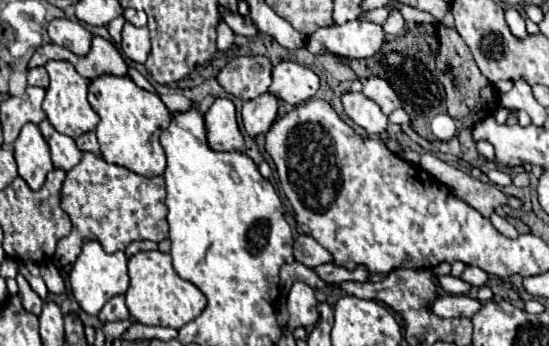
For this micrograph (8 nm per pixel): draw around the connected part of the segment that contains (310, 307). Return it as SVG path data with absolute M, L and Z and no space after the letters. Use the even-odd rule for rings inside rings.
M296 281L288 293L288 313L290 323L288 329L296 327L312 327L318 323L320 313L316 309L314 289L308 287L304 281Z

